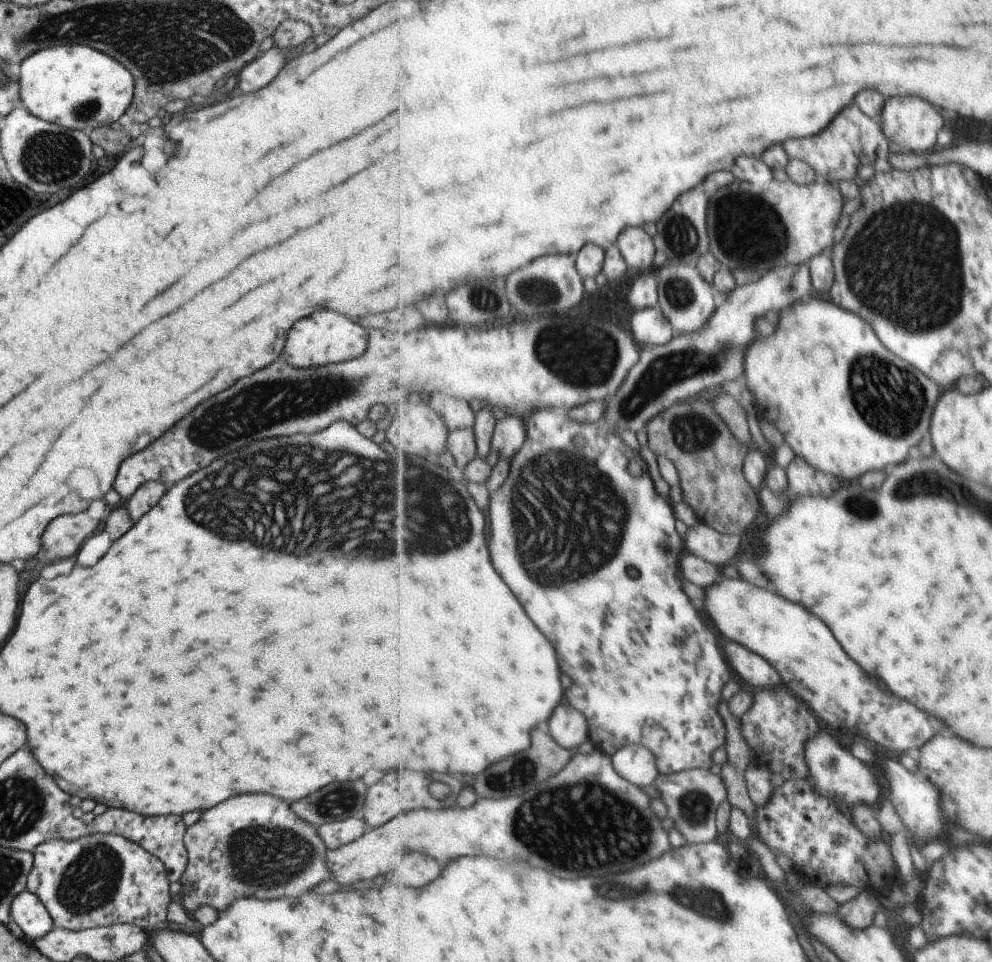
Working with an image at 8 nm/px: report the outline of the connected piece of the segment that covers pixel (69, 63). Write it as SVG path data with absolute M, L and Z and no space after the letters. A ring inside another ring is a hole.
M78 44L40 48L26 56L13 78L19 104L35 118L66 129L89 132L115 122L129 110L134 80L115 59Z

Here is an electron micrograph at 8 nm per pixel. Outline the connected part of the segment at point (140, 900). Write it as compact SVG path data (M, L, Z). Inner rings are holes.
M87 833L73 840L41 841L32 850L32 867L26 876L26 889L39 899L53 926L69 931L127 925L148 932L166 920L167 904L171 901L167 887L166 868L159 858L123 836L111 833Z

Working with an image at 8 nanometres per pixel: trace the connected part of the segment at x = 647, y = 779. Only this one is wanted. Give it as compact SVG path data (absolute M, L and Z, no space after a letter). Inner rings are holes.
M626 744L611 755L617 772L634 785L654 786L661 774L656 756L643 745Z

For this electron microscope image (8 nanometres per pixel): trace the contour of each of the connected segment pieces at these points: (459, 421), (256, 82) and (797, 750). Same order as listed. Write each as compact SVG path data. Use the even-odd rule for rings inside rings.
M435 394L431 400L427 400L429 405L435 409L447 423L451 431L464 428L474 428L476 423L476 413L469 406L469 401L465 398L451 395L445 398L441 394Z
M272 46L259 57L245 63L241 72L234 75L237 88L241 92L253 92L253 90L265 86L277 74L277 70L283 66L285 54L290 53L287 51L281 53L278 47Z
M775 686L775 688L765 688L757 690L753 694L753 706L748 708L740 724L742 725L742 735L746 738L746 743L753 753L757 750L757 728L761 726L761 748L773 748L773 762L777 764L767 764L768 770L777 777L778 780L805 779L808 780L808 768L805 760L806 742L821 730L817 716L801 702L797 700L787 686Z

